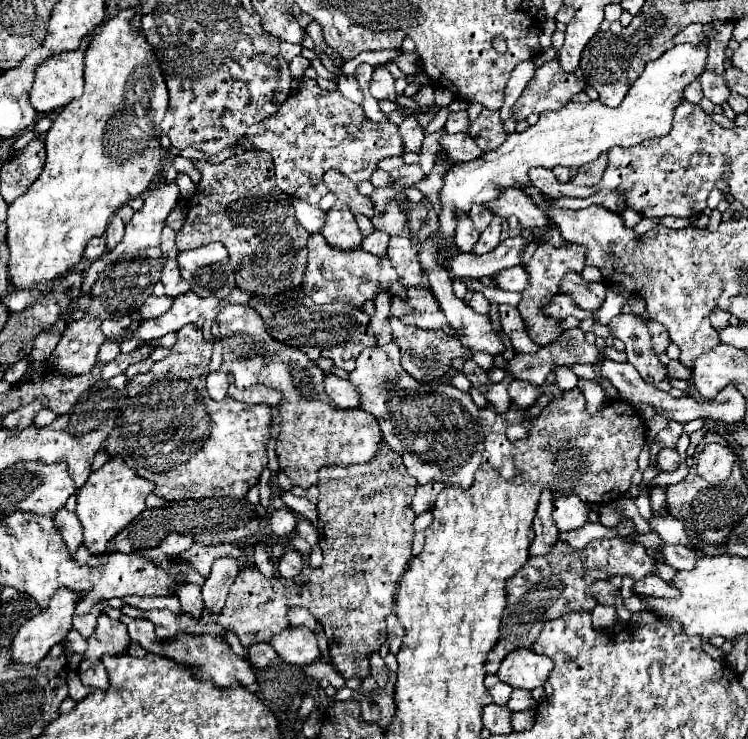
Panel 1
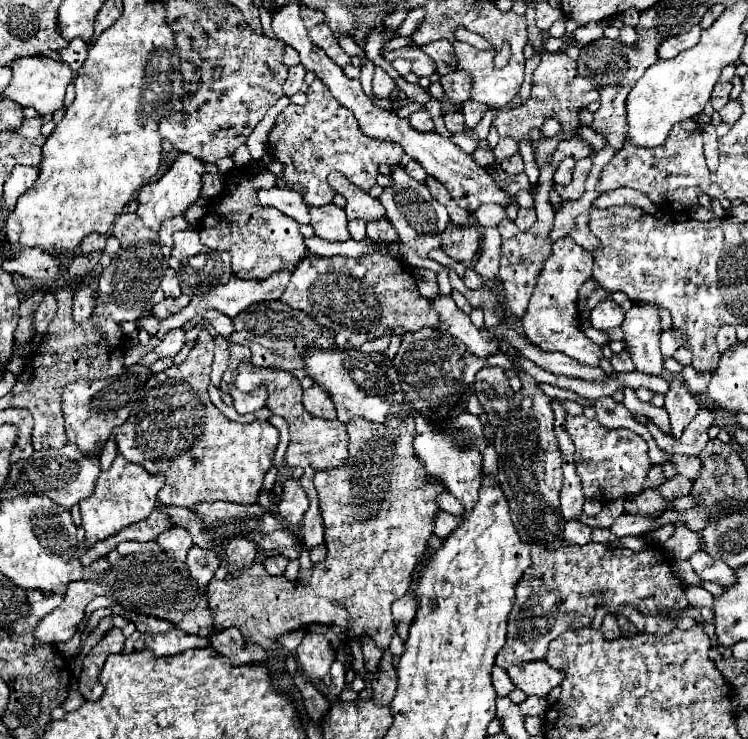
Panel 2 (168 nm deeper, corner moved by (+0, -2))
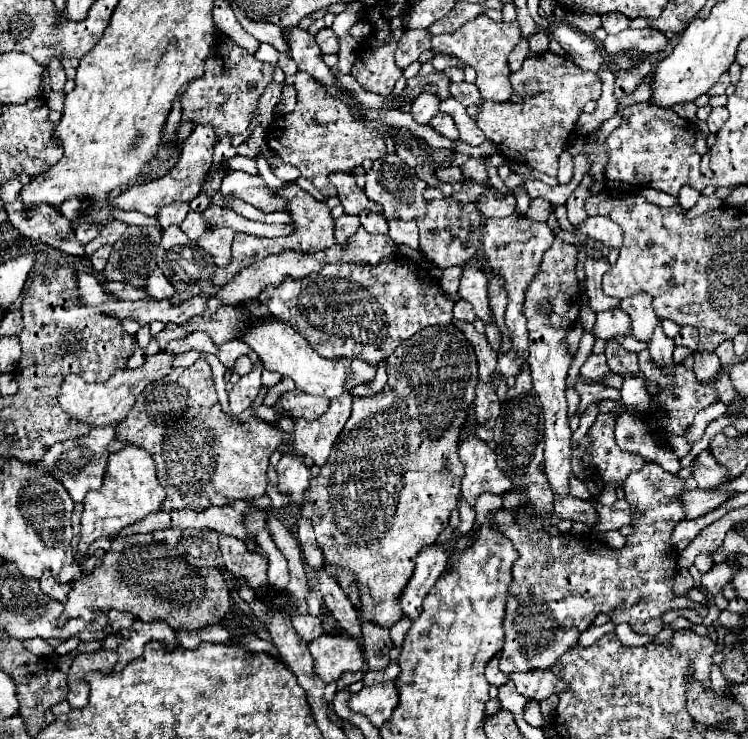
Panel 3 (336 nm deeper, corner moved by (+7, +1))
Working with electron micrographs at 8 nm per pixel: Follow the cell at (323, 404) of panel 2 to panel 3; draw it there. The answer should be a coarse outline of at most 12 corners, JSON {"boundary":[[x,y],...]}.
{"boundary":[[299,389],[281,395],[287,415],[315,419],[329,409],[329,399]]}

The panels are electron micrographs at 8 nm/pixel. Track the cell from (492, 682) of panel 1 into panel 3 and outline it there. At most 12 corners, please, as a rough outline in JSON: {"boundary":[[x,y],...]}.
{"boundary":[[497,657],[487,663],[487,681],[501,687],[509,677],[499,669]]}

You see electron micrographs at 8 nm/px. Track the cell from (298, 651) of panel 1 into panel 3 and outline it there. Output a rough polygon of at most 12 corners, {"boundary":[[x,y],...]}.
{"boundary":[[347,635],[309,643],[315,673],[337,681],[365,665],[361,645]]}

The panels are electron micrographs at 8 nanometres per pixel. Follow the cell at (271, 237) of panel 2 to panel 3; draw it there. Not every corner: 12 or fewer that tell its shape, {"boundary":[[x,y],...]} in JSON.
{"boundary":[[205,231],[197,245],[215,257],[219,267],[231,263],[235,231]]}

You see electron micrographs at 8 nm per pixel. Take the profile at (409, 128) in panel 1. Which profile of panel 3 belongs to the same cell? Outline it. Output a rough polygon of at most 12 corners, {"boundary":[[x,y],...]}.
{"boundary":[[421,93],[411,103],[411,115],[427,125],[437,113],[439,97]]}

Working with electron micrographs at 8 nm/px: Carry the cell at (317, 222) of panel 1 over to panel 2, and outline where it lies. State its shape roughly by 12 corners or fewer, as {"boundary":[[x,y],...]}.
{"boundary":[[288,188],[258,190],[260,206],[310,224],[302,196]]}

